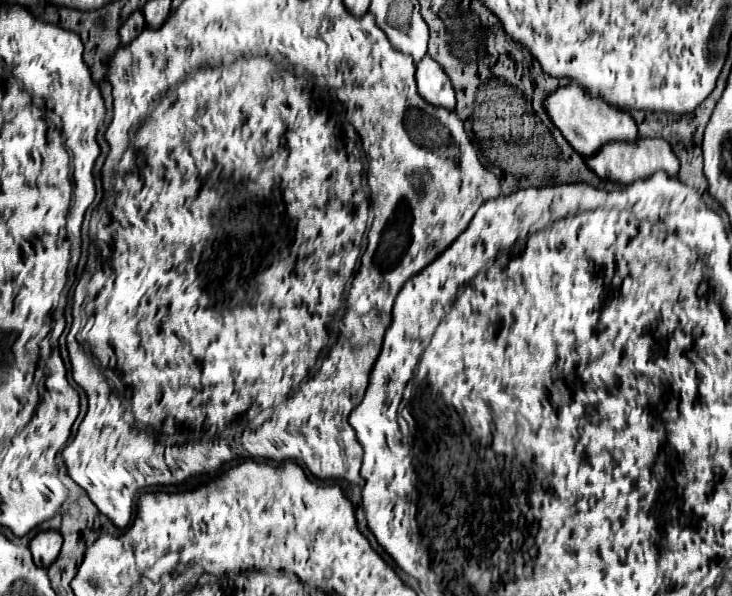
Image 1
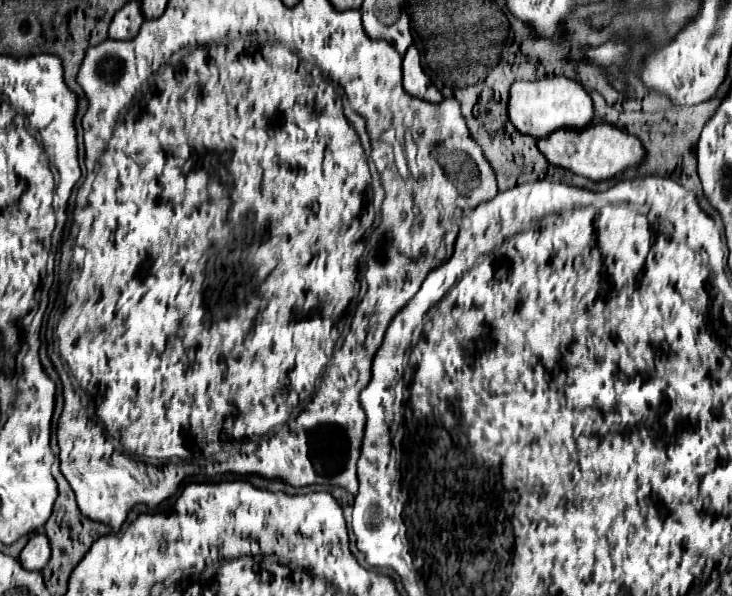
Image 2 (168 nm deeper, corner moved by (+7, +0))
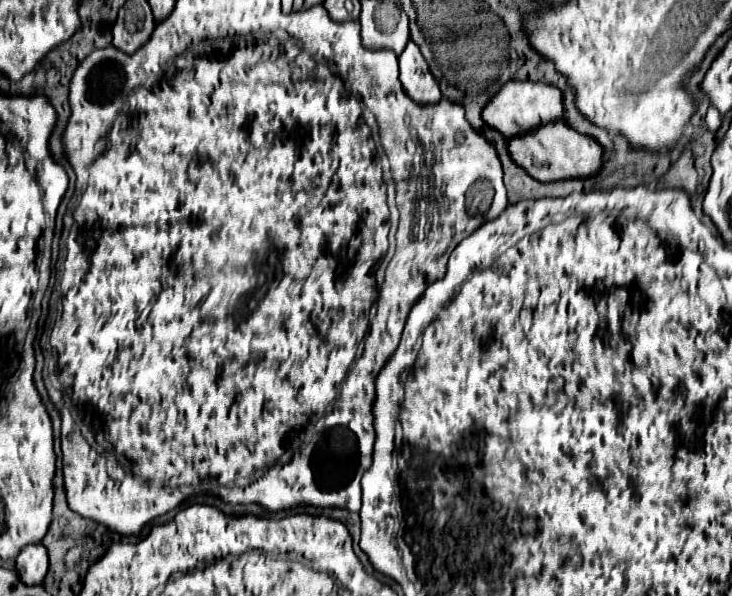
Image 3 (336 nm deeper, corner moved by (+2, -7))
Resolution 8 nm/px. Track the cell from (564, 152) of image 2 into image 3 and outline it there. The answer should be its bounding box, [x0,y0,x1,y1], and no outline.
[509,121,605,181]

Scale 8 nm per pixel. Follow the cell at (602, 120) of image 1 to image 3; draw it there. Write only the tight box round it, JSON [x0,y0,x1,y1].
[483,81,563,139]

